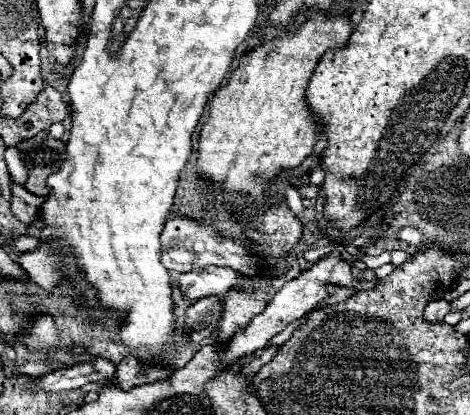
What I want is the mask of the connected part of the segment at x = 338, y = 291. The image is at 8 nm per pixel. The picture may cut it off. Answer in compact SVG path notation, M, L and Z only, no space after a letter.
M329 285L327 291L329 291L329 297L325 301L321 301L315 309L321 309L325 305L335 305L335 303L339 303L343 299L349 299L353 293L357 293L357 289L353 289L353 287L341 287L341 285Z

